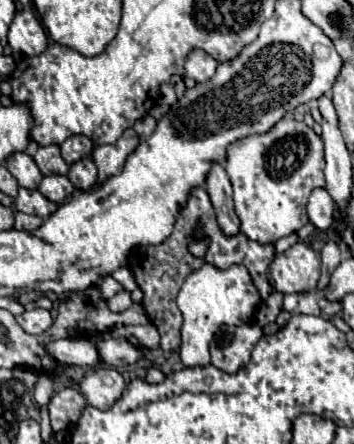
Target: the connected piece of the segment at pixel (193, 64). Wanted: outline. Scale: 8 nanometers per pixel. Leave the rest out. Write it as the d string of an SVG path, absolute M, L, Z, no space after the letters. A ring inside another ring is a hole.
M191 52L189 60L185 62L185 76L193 78L195 82L203 84L215 76L217 62L207 52Z

